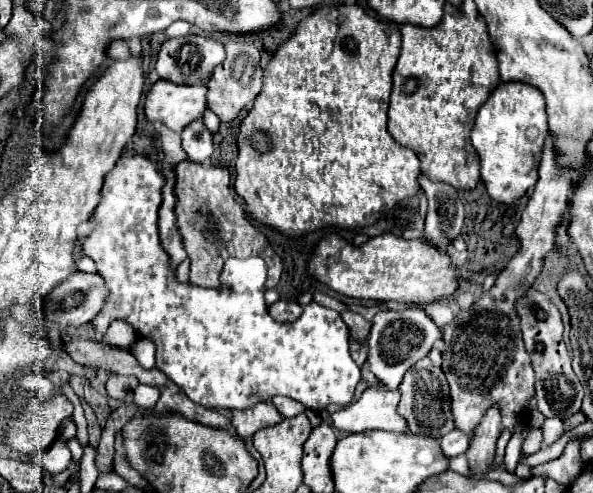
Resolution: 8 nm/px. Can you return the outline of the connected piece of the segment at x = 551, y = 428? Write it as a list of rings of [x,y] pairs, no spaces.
[[[558,418],[546,420],[542,424],[542,430],[544,430],[544,444],[542,446],[548,446],[548,444],[558,442],[562,436],[566,436],[570,432],[570,428],[566,428],[566,424],[562,420],[558,420]]]

